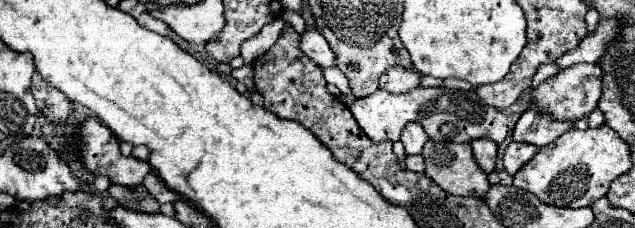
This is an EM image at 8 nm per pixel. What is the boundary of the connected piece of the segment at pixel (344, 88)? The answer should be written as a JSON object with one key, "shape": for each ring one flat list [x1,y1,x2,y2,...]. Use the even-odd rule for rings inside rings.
{"shape":[[327,67,327,69,323,69,323,77,327,79,327,83,333,83,333,85,337,85,339,87,339,91,341,91,341,95,343,95,343,101,345,101,345,105,351,105,351,103,355,103,355,95,351,95,351,89,349,89,349,83,347,83,347,77,337,69,337,67]]}

